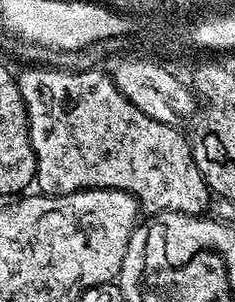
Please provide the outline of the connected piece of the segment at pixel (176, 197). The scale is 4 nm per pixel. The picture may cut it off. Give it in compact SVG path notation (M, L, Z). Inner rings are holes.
M28 66L18 72L17 78L21 89L21 97L25 101L29 137L31 138L33 153L35 154L35 183L42 194L68 195L74 191L89 191L92 187L104 187L105 189L117 189L118 191L134 195L140 208L147 213L182 211L185 215L196 215L199 217L206 212L203 210L206 209L207 202L212 202L213 196L193 161L193 153L191 152L188 136L184 132L182 135L178 126L162 123L161 121L153 121L153 117L145 117L145 113L141 113L141 109L137 109L137 105L133 105L133 101L129 101L123 96L121 89L117 89L117 85L111 80L111 76L106 70L65 71L65 69L55 70L49 67Z

